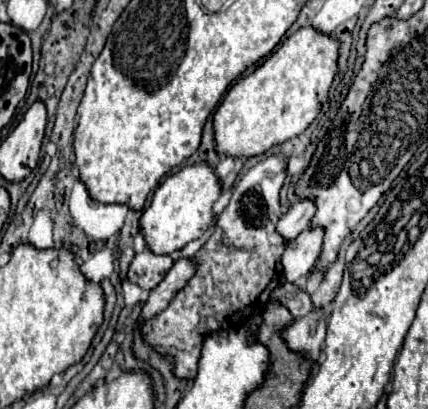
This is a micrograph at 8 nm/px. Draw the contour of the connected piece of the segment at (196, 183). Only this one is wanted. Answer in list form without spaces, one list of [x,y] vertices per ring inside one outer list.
[[[201,162],[185,166],[179,172],[167,176],[153,194],[151,206],[141,216],[141,232],[145,234],[147,246],[155,254],[171,254],[181,250],[191,240],[197,240],[213,224],[213,204],[221,196],[221,180],[215,170]]]

